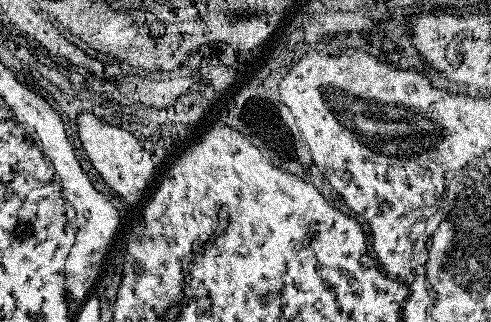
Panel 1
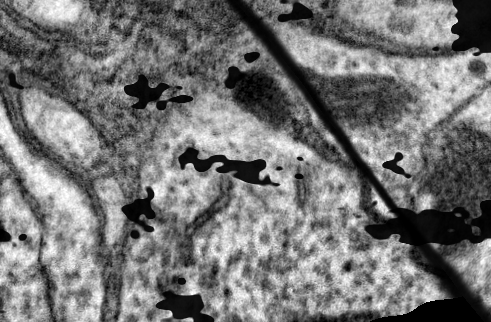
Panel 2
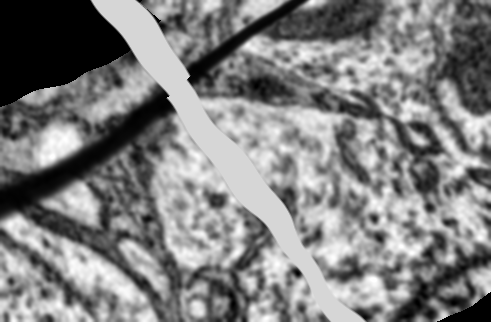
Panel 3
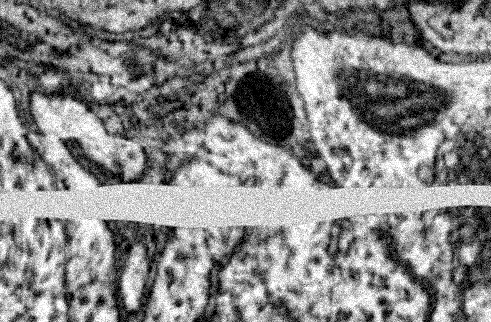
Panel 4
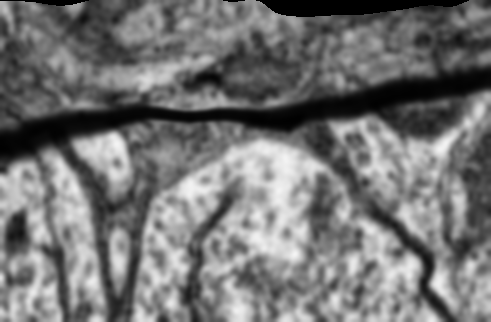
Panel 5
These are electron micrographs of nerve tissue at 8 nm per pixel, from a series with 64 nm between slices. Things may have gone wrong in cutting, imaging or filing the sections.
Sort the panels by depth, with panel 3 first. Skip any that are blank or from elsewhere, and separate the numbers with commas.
3, 2, 1, 4, 5

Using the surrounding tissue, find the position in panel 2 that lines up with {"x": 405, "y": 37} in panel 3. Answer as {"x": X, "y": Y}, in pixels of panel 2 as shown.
{"x": 400, "y": 136}

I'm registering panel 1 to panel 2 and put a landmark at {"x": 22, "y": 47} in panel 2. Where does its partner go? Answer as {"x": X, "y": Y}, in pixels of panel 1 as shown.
{"x": 73, "y": 63}

